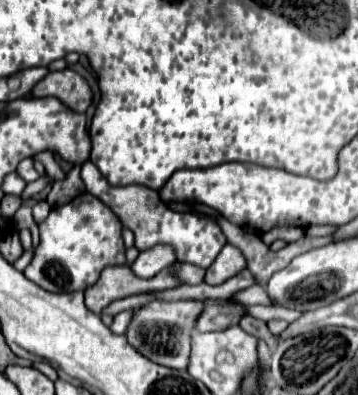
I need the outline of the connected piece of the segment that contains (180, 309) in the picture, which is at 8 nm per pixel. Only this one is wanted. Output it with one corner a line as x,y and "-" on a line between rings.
181,300
181,302
147,302
139,310
133,310
133,318
127,326
127,340
139,354
149,358
155,364
187,370
189,354
191,354
191,334
195,332
195,318
203,312
203,300

